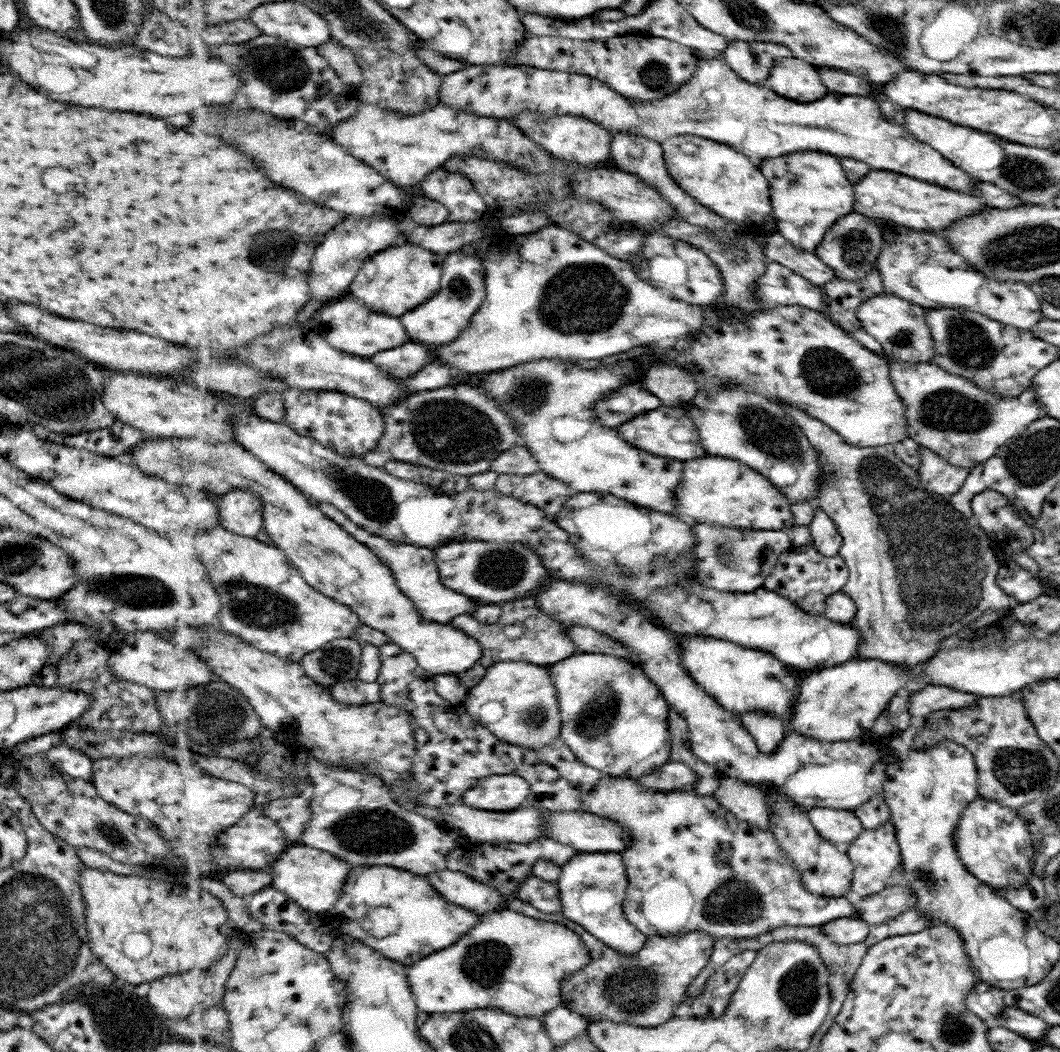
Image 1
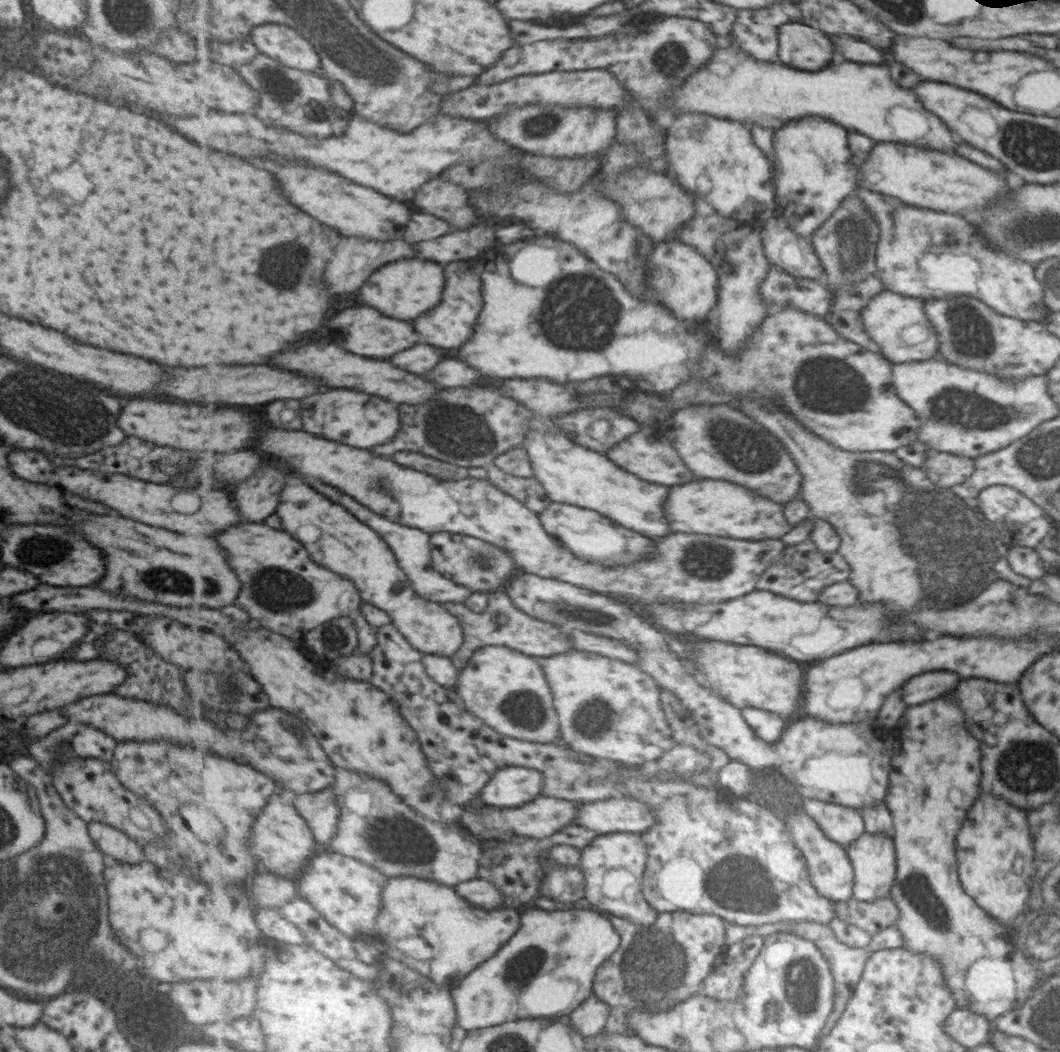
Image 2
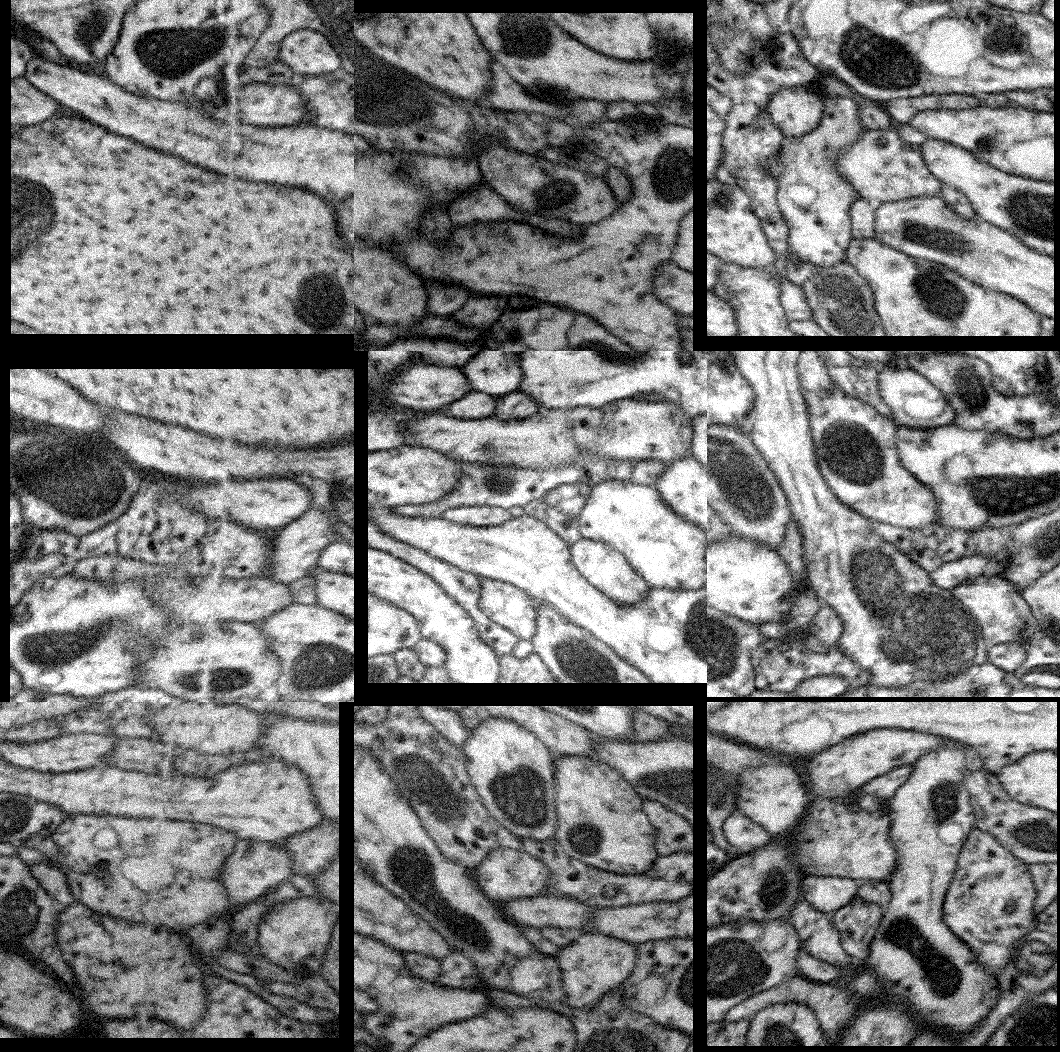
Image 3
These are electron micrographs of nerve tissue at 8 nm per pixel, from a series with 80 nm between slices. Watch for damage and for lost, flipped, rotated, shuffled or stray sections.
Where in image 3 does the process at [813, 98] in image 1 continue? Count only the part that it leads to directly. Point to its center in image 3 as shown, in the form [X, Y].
[797, 112]

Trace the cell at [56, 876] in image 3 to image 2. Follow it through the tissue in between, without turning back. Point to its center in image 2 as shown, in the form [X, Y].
[114, 845]

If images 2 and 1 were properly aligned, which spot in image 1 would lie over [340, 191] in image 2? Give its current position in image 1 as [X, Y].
[344, 173]

